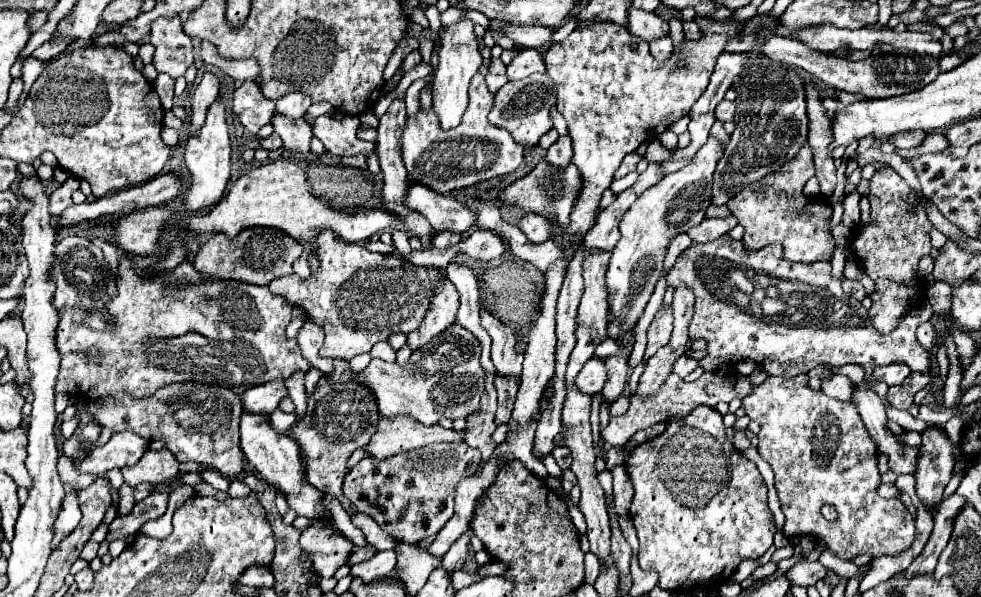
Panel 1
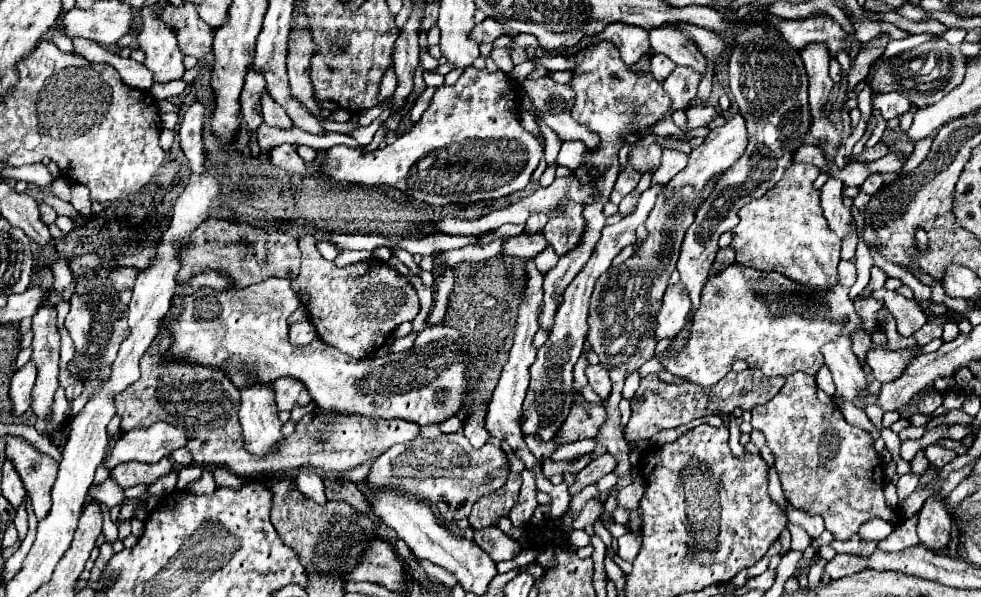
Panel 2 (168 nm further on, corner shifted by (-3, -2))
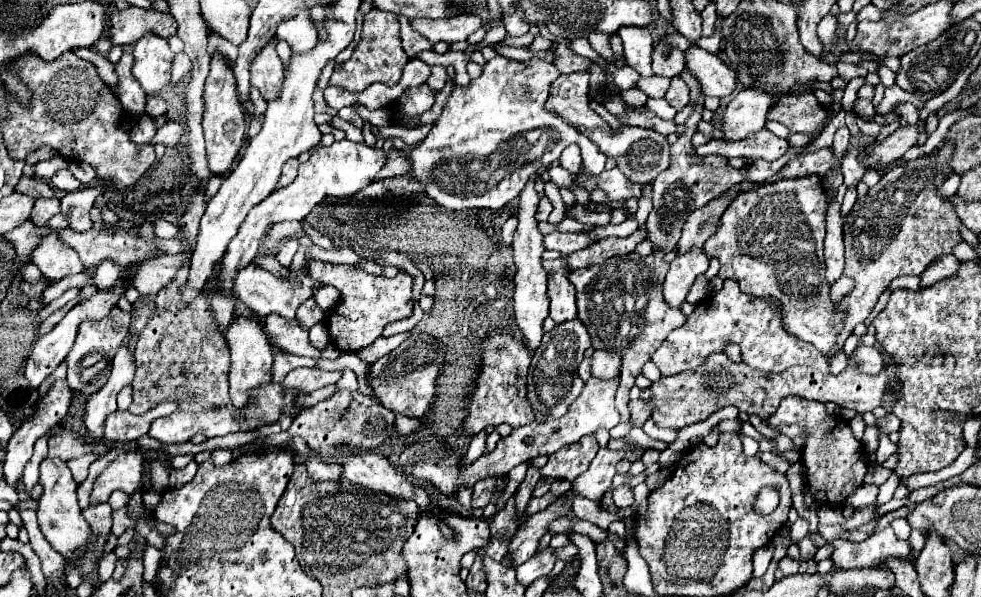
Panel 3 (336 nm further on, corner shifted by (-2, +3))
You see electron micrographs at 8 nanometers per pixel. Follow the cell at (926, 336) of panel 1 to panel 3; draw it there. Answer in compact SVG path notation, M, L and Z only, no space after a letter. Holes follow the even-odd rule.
M842 276L837 282L833 284L830 291L830 297L833 303L839 302L844 295L846 295L854 287L854 280L847 278L847 276Z

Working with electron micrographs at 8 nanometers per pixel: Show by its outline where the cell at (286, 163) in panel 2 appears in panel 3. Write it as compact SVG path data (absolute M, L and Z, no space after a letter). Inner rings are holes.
M290 158L286 164L284 164L284 170L282 170L282 176L280 176L280 182L278 182L278 188L284 188L288 186L294 178L296 178L296 172L298 172L298 158Z

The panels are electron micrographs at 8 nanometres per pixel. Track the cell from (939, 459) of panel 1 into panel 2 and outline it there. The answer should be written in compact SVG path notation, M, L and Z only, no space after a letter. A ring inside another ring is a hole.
M939 493L931 495L919 511L917 535L921 543L931 551L941 553L949 545L951 525L953 525L953 519L943 497Z

